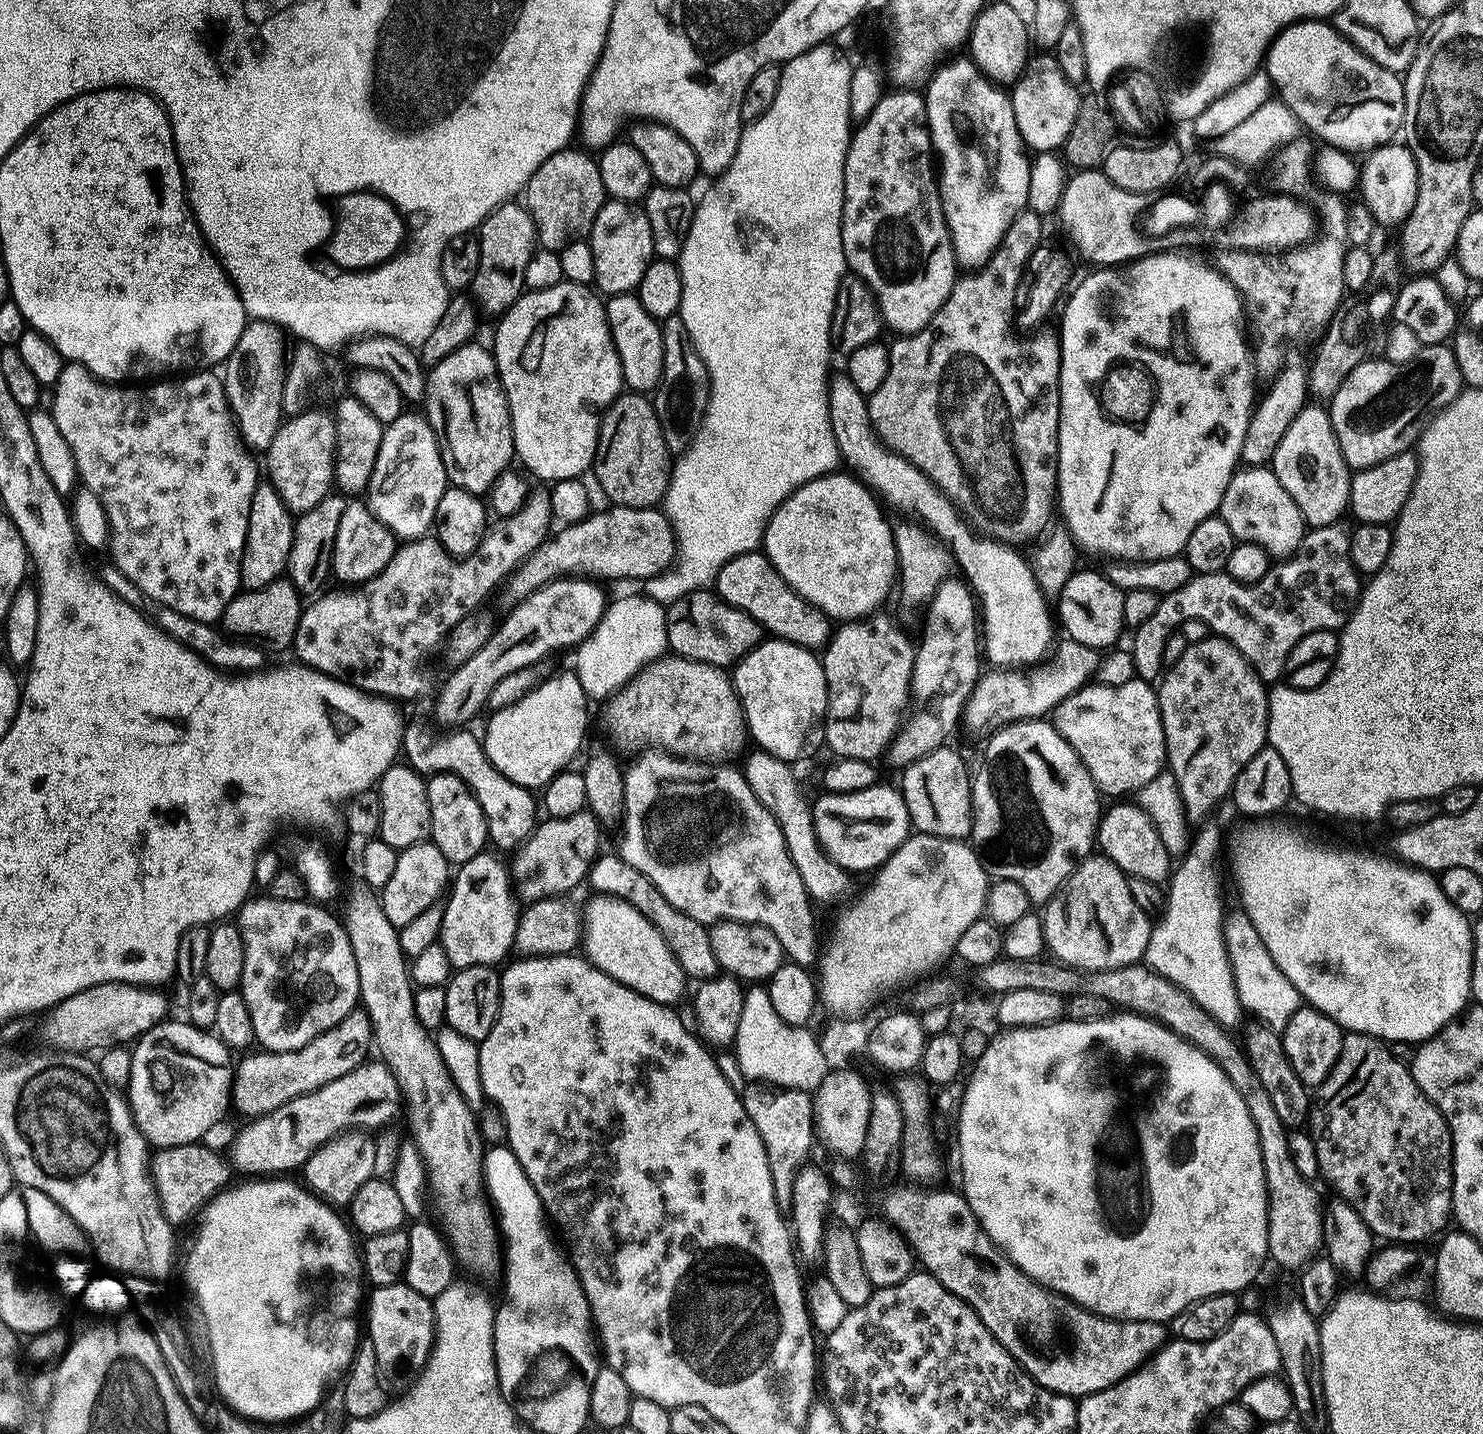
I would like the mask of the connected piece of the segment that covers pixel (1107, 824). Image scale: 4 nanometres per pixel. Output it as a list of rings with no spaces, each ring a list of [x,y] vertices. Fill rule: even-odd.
[[[1116,802],[1112,809],[1105,811],[1100,817],[1098,829],[1098,848],[1109,860],[1114,861],[1124,871],[1125,877],[1137,876],[1150,882],[1163,885],[1170,873],[1164,869],[1164,859],[1169,854],[1166,846],[1162,846],[1162,838],[1158,838],[1158,830],[1152,817],[1141,810],[1135,802]]]

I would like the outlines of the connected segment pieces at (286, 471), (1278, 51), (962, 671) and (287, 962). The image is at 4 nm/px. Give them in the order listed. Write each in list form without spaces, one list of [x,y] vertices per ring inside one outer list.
[[[301,410],[289,415],[280,425],[278,434],[274,434],[274,442],[263,453],[264,464],[268,467],[267,479],[271,482],[282,498],[289,512],[299,514],[318,506],[322,498],[326,498],[333,491],[336,478],[336,421],[333,413],[308,412]]]
[[[1299,20],[1297,24],[1292,24],[1288,28],[1284,28],[1279,32],[1274,39],[1272,39],[1272,45],[1268,48],[1267,55],[1272,56],[1272,69],[1267,69],[1267,75],[1271,80],[1271,87],[1274,89],[1275,95],[1297,116],[1301,125],[1317,141],[1325,140],[1325,145],[1333,148],[1340,148],[1343,152],[1349,154],[1367,154],[1374,148],[1380,148],[1383,144],[1393,143],[1394,137],[1392,136],[1401,131],[1404,122],[1404,82],[1403,79],[1397,73],[1386,70],[1382,66],[1378,66],[1373,60],[1360,51],[1355,44],[1349,42],[1342,33],[1339,32],[1331,23],[1325,22],[1324,20]]]
[[[945,578],[934,590],[932,599],[927,601],[927,608],[928,613],[924,616],[924,633],[921,634],[920,640],[918,636],[916,661],[912,671],[913,695],[915,699],[920,699],[925,716],[920,716],[917,720],[912,721],[909,719],[903,725],[902,731],[894,744],[894,752],[896,748],[896,752],[900,756],[918,757],[941,747],[947,741],[944,739],[947,738],[948,731],[955,726],[959,718],[965,715],[964,706],[972,700],[972,692],[981,679],[982,644],[978,639],[978,600],[971,587],[963,579]]]
[[[271,898],[264,900],[249,899],[247,903],[239,909],[238,927],[244,938],[246,946],[246,966],[242,966],[242,978],[240,979],[239,991],[242,998],[246,998],[246,1010],[250,1010],[250,1022],[254,1022],[255,1043],[261,1049],[269,1052],[296,1052],[302,1046],[306,1046],[319,1033],[330,1030],[338,1026],[350,1013],[357,1011],[360,1000],[360,983],[358,982],[358,962],[354,958],[354,950],[350,946],[348,929],[343,923],[340,924],[324,909],[319,903],[311,902],[307,899],[294,902],[282,902]]]

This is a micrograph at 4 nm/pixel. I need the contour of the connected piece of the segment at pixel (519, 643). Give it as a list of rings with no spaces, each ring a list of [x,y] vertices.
[[[561,578],[523,597],[517,603],[520,605],[499,621],[498,638],[490,642],[490,668],[494,678],[500,680],[500,674],[514,674],[514,670],[539,665],[543,656],[559,648],[572,650],[583,643],[598,626],[606,607],[604,592],[595,583],[592,578]]]

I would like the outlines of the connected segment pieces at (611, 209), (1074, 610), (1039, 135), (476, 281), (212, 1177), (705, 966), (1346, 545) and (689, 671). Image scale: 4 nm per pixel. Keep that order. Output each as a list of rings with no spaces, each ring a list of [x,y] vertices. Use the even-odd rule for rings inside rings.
[[[605,199],[598,218],[594,218],[590,243],[594,250],[595,287],[608,296],[636,289],[642,282],[642,274],[646,274],[646,266],[654,259],[648,215],[643,207],[626,200]]]
[[[1079,569],[1073,573],[1057,597],[1056,614],[1064,624],[1067,637],[1096,651],[1111,649],[1124,630],[1122,618],[1124,592],[1104,575],[1094,570]]]
[[[1033,55],[1025,64],[1020,79],[1011,85],[1010,99],[1020,136],[1033,153],[1055,153],[1063,149],[1075,118],[1078,117],[1082,96],[1080,92],[1076,93],[1076,90],[1077,85],[1069,81],[1062,72],[1055,55]]]
[[[520,202],[498,205],[480,223],[478,229],[480,257],[476,277],[472,279],[470,288],[471,291],[476,291],[475,299],[479,305],[482,304],[486,311],[496,312],[495,314],[503,314],[518,297],[524,295],[526,266],[538,247],[536,223],[532,221],[532,215],[528,213],[527,207],[523,203],[516,203]]]
[[[197,1142],[194,1144],[183,1144],[182,1146],[170,1146],[169,1148],[159,1149],[151,1157],[150,1167],[152,1170],[152,1180],[156,1183],[156,1193],[160,1198],[160,1205],[162,1206],[166,1218],[174,1226],[184,1224],[192,1215],[203,1213],[207,1208],[208,1203],[214,1199],[225,1188],[229,1187],[230,1180],[228,1180],[228,1166],[229,1161],[219,1156],[212,1148],[207,1148],[207,1143]]]
[[[597,855],[588,870],[586,880],[589,885],[592,883],[591,891],[630,902],[630,906],[634,906],[634,910],[642,913],[655,926],[658,934],[662,934],[666,946],[670,946],[674,958],[678,958],[678,966],[682,966],[682,970],[693,981],[699,982],[717,975],[718,965],[714,958],[714,950],[710,946],[709,929],[698,926],[696,920],[690,918],[690,914],[682,914],[682,910],[678,910],[675,904],[662,898],[662,890],[658,890],[658,886],[650,878],[646,878],[646,874],[634,870],[634,866],[627,864],[621,856],[604,855]]]
[[[1337,522],[1305,531],[1300,547],[1291,556],[1273,563],[1263,578],[1252,584],[1235,580],[1227,571],[1196,574],[1180,589],[1160,597],[1158,610],[1154,610],[1154,614],[1131,633],[1130,651],[1137,677],[1149,682],[1155,681],[1165,667],[1166,642],[1187,620],[1197,620],[1206,622],[1209,633],[1232,643],[1248,659],[1248,664],[1255,670],[1259,680],[1268,686],[1275,685],[1279,681],[1276,679],[1285,675],[1284,667],[1286,658],[1290,658],[1290,650],[1294,650],[1294,646],[1298,646],[1298,642],[1314,630],[1336,632],[1343,628],[1360,600],[1362,576],[1356,571],[1350,554],[1352,538],[1349,529],[1344,529],[1342,525],[1343,523]]]
[[[665,654],[639,672],[611,698],[608,705],[608,724],[620,740],[633,740],[636,744],[649,740],[652,743],[649,745],[659,746],[682,758],[697,758],[704,762],[728,762],[733,759],[731,756],[741,755],[740,746],[746,738],[744,707],[736,696],[736,687],[732,685],[729,673],[712,664]]]

